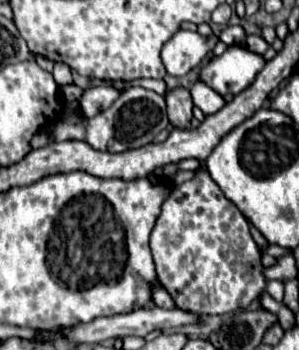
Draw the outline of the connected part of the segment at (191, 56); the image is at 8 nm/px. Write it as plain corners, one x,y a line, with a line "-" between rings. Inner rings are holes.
179,30
173,34
163,50
161,50
161,60
171,76
185,76
191,68
199,66
201,60
207,56
209,50
213,50
217,38
203,38
197,32
189,30

